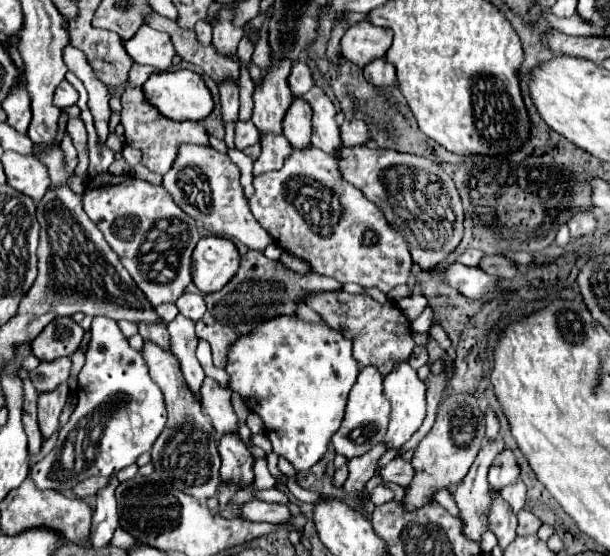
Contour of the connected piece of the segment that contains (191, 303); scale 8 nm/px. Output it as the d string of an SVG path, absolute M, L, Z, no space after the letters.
M184 292L182 298L176 302L178 310L190 318L190 320L200 320L206 312L206 304L204 304L204 298L200 294L192 294L192 292Z

